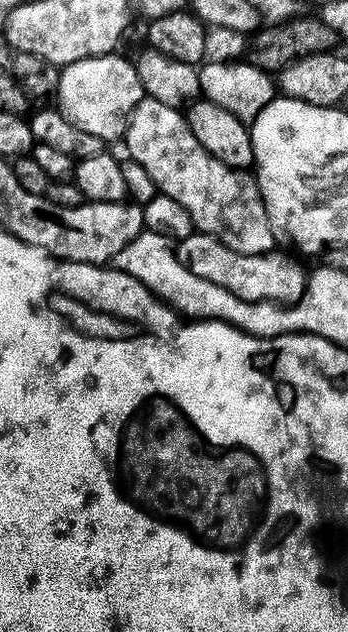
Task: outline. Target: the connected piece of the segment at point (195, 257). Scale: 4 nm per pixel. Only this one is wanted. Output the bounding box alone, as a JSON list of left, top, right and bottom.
[176,230,307,304]

